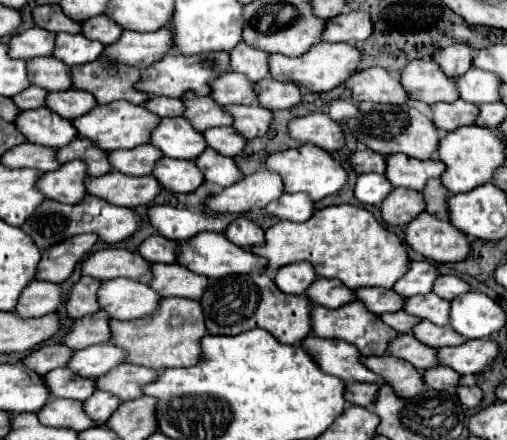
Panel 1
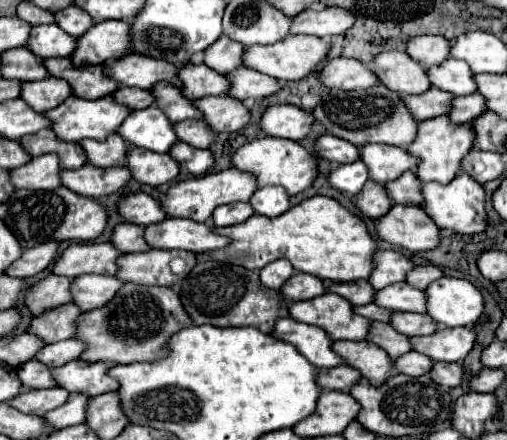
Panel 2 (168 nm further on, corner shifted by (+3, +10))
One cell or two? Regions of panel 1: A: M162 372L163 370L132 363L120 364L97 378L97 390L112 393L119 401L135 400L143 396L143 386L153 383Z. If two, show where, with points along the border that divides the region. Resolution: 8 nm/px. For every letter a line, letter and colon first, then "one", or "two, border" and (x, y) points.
A: one

